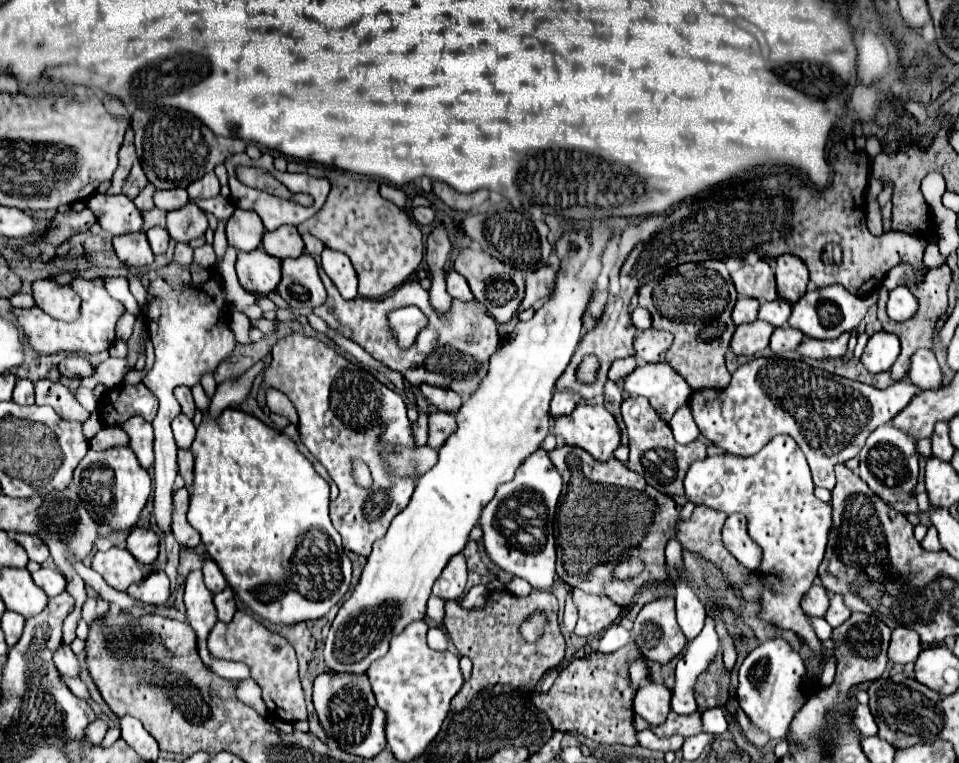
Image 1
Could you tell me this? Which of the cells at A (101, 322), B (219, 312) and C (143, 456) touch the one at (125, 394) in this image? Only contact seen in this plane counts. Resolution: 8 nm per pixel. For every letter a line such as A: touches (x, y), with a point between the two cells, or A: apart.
A: apart
B: touches (154, 397)
C: touches (136, 415)

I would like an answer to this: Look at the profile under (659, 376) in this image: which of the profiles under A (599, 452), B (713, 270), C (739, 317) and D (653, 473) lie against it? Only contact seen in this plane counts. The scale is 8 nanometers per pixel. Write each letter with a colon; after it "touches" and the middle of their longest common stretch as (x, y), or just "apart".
A: apart
B: touches (680, 375)
C: apart
D: touches (651, 406)

